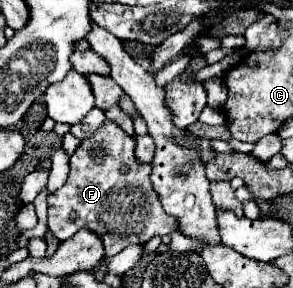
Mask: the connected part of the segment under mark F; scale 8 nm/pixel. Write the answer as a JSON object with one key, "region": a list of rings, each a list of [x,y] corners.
{"region":[[[106,120],[90,138],[82,140],[76,152],[70,156],[70,174],[62,188],[52,192],[48,196],[48,228],[50,232],[64,242],[72,234],[76,234],[80,228],[90,228],[104,240],[106,256],[114,256],[122,252],[130,244],[142,244],[148,242],[152,236],[166,236],[172,230],[178,228],[178,222],[174,216],[168,216],[162,210],[162,204],[152,190],[150,184],[150,164],[142,164],[134,156],[134,138],[128,136],[116,122]]]}

